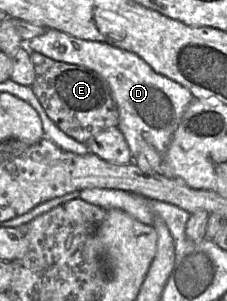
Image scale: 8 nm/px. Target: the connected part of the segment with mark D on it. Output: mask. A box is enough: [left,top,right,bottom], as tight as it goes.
[26,28,194,159]

